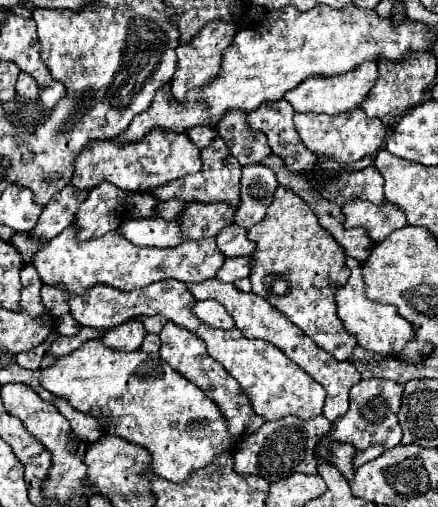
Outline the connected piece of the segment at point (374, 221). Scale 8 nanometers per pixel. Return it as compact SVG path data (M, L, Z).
M351 199L343 207L345 215L345 229L365 229L369 239L373 243L381 243L385 237L389 237L391 231L401 229L407 225L405 213L397 209L393 203L385 201L381 203L365 203L365 199Z

